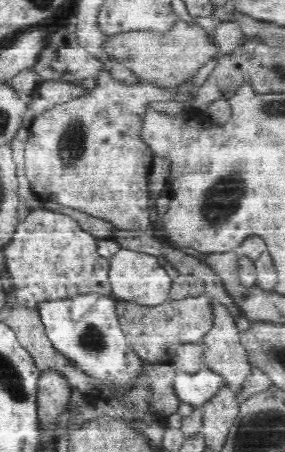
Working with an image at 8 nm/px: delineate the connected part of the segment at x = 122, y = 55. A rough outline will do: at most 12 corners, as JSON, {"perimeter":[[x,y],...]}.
{"perimeter":[[199,23],[105,37],[101,51],[159,88],[219,55]]}

